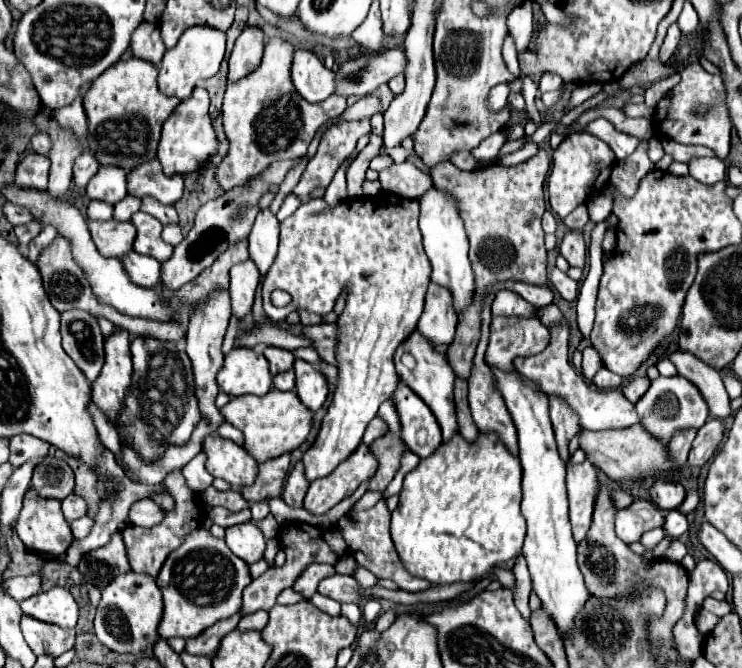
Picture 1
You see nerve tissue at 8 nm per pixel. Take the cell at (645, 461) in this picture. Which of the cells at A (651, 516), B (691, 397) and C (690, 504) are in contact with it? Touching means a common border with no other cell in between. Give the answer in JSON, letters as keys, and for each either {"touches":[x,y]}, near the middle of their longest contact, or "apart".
{"A":"apart","B":{"touches":[652,435]},"C":"apart"}

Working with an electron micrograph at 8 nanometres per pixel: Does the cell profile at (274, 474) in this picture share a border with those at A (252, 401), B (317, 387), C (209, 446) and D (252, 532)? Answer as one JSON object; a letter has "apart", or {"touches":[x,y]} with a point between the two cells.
{"A":{"touches":[274,456]},"B":"apart","C":{"touches":[253,481]},"D":"apart"}

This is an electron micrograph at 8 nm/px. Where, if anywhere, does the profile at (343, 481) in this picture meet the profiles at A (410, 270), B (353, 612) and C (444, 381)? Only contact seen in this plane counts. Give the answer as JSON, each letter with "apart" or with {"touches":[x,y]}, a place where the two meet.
{"A":{"touches":[337,465]},"B":"apart","C":"apart"}

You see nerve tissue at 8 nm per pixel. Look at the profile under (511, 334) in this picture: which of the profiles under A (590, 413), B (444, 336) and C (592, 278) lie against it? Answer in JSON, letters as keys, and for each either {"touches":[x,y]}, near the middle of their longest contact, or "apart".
{"A":{"touches":[534,354]},"B":"apart","C":"apart"}

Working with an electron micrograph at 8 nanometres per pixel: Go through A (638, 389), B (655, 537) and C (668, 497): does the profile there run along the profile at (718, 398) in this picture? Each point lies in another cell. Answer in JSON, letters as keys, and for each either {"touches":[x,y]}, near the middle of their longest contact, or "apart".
{"A":"apart","B":"apart","C":"apart"}

